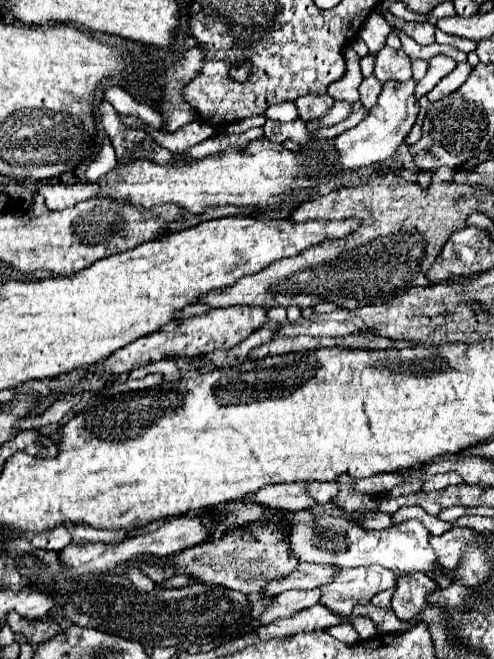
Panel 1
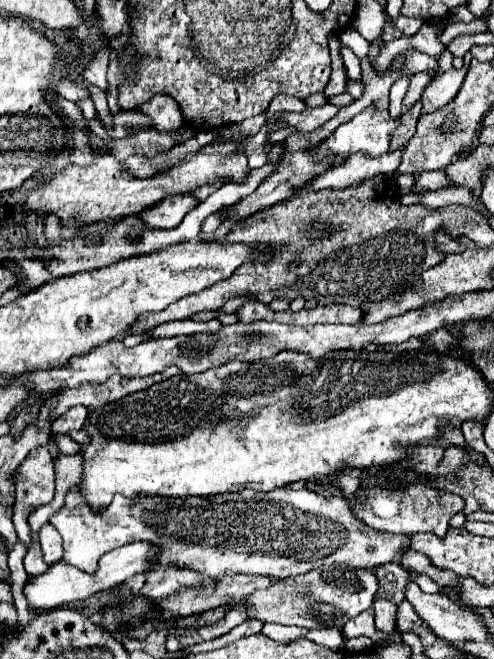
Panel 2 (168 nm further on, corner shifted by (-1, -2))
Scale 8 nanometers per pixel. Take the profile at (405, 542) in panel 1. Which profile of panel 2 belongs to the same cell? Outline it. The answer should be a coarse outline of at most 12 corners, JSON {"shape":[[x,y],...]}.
{"shape":[[80,485],[50,523],[96,573],[134,541],[218,579],[400,559],[346,499],[306,485],[210,497]]}

